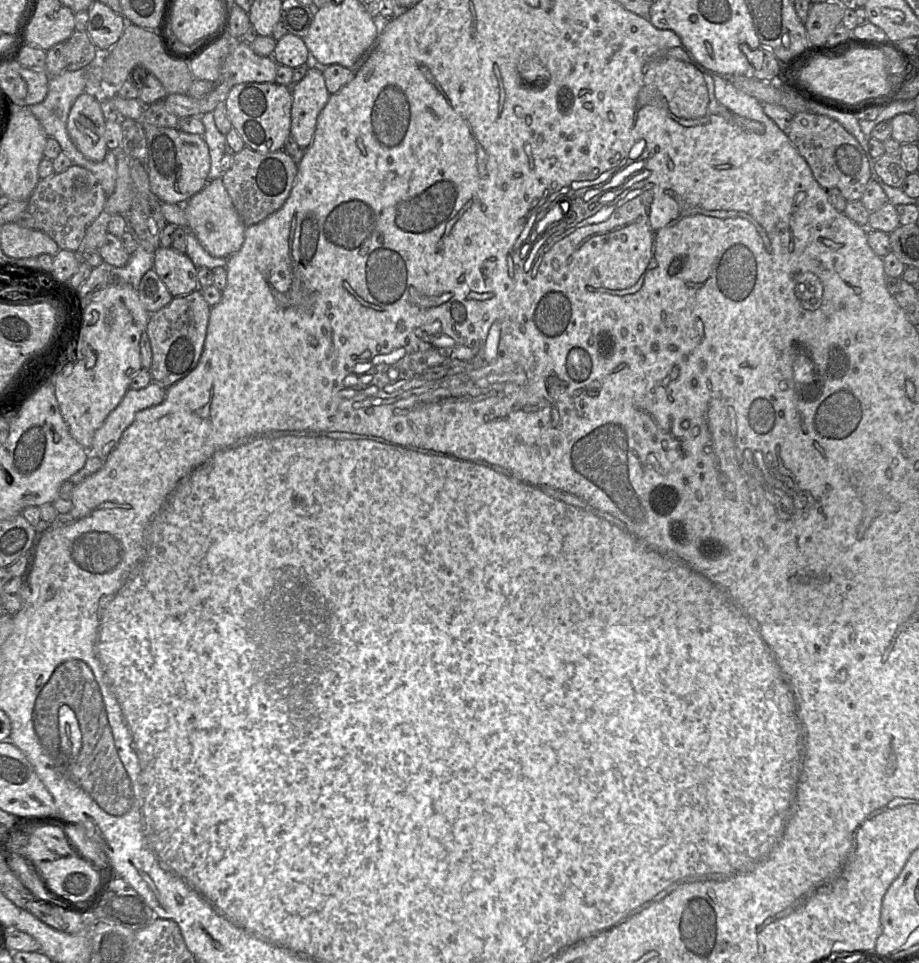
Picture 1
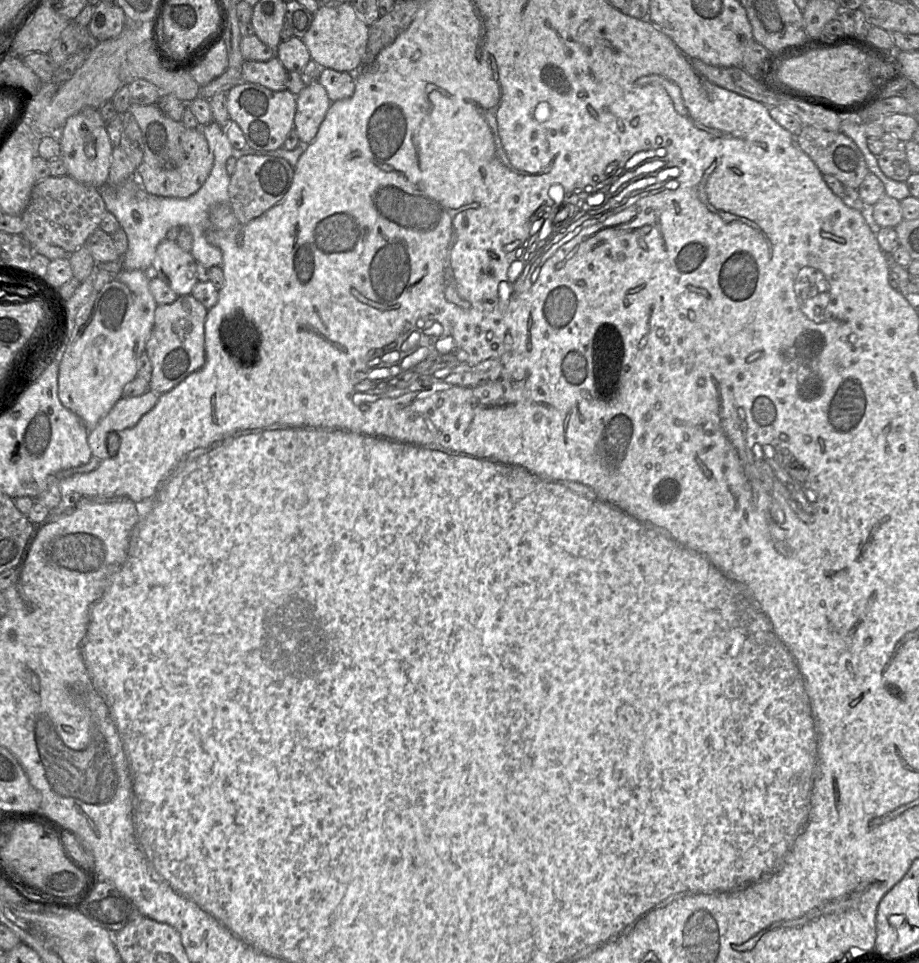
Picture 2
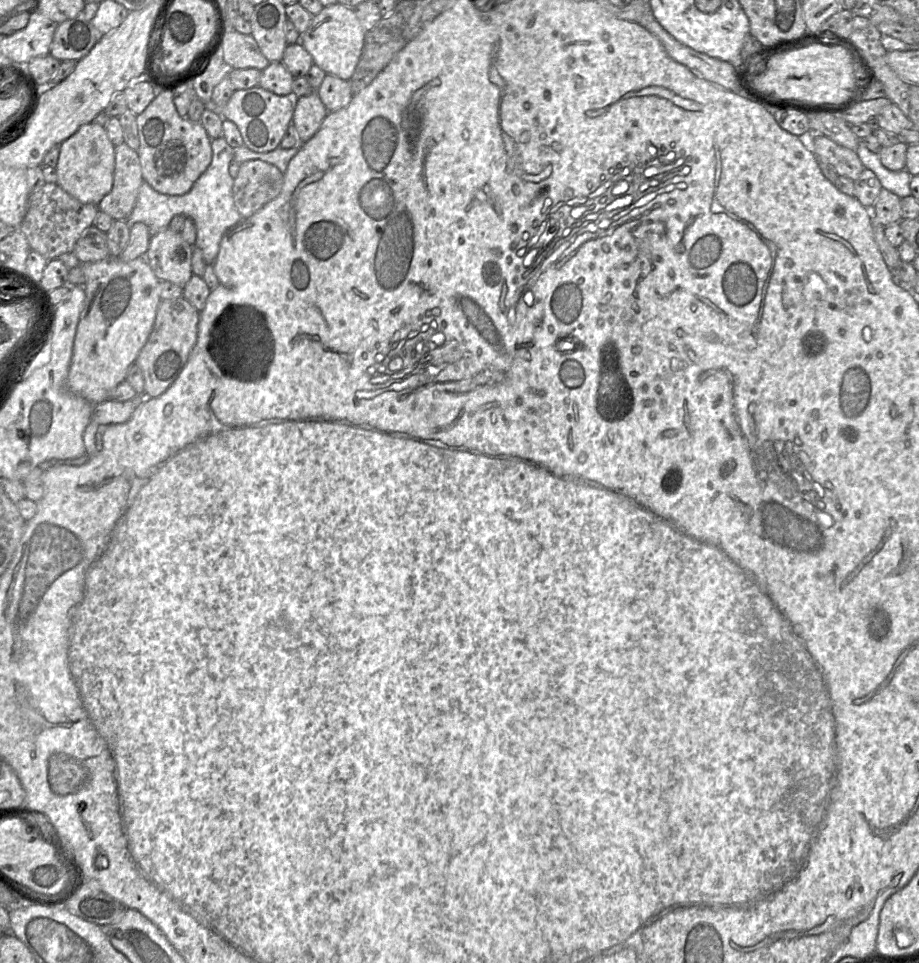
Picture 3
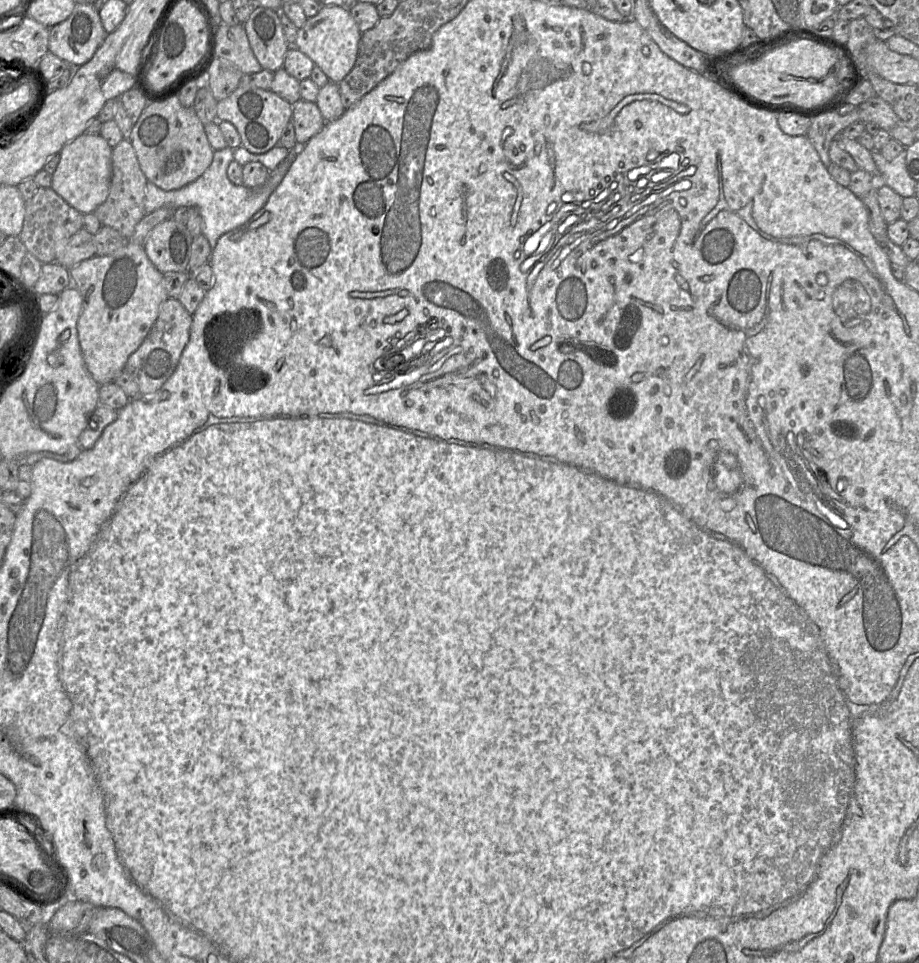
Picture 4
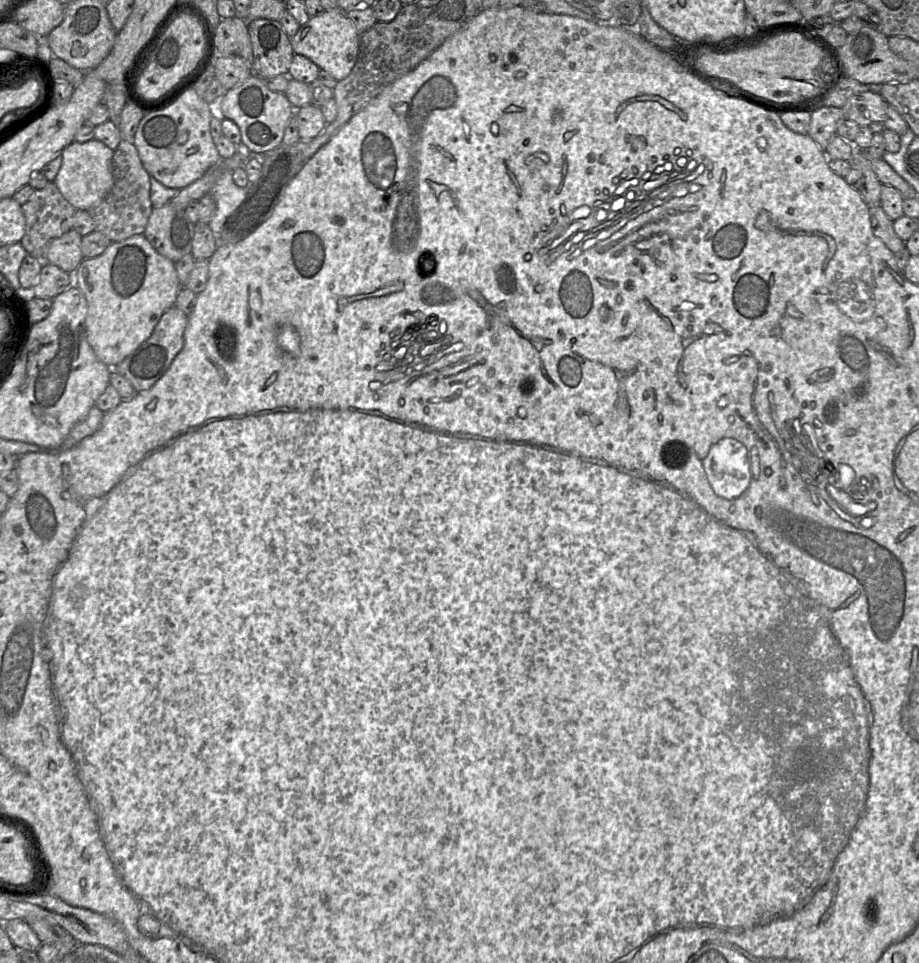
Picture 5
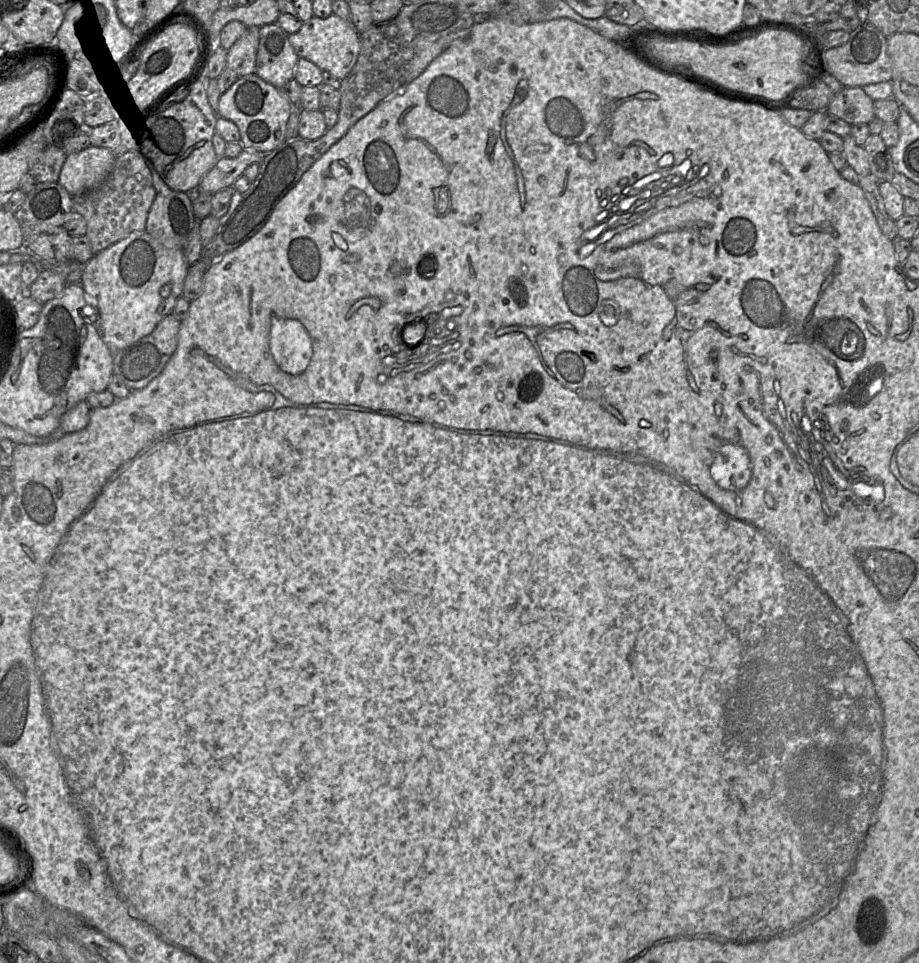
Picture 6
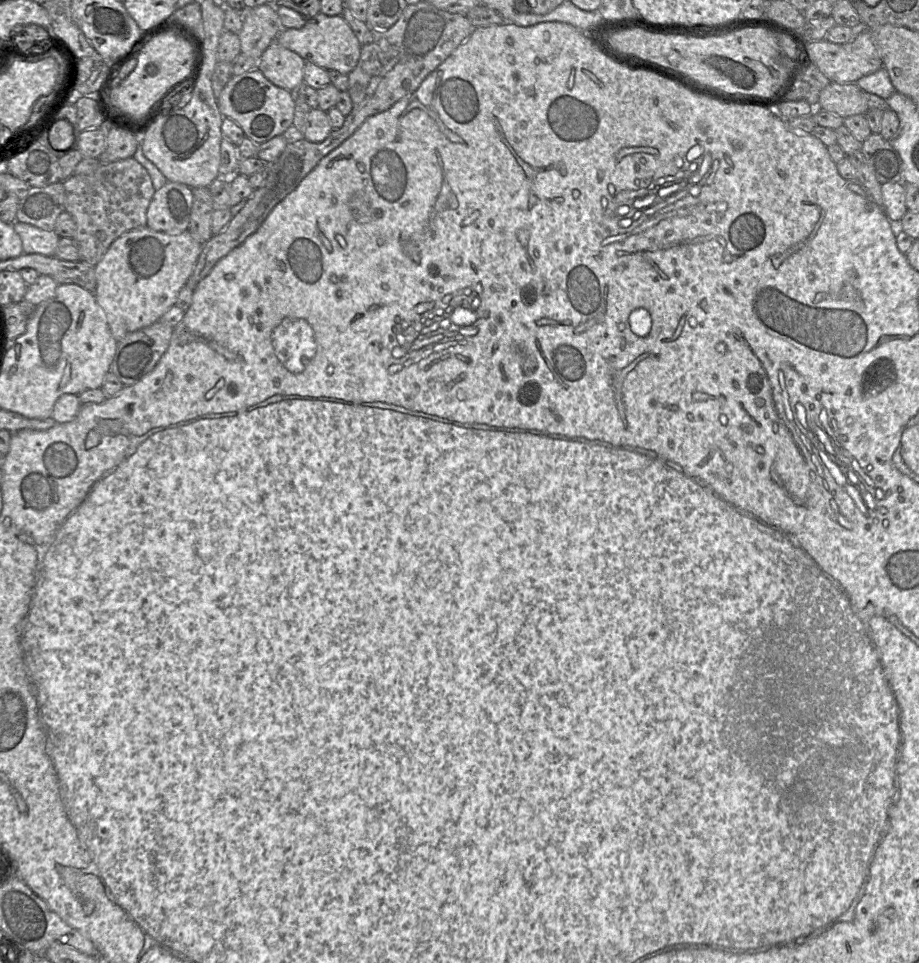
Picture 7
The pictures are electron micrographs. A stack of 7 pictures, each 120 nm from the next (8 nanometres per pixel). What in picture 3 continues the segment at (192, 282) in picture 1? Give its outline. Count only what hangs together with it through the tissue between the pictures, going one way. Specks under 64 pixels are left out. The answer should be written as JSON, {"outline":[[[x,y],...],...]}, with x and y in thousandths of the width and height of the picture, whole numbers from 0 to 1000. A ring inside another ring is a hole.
{"outline":[[[184,237],[164,246],[158,264],[170,288],[200,298],[209,288],[210,255]]]}

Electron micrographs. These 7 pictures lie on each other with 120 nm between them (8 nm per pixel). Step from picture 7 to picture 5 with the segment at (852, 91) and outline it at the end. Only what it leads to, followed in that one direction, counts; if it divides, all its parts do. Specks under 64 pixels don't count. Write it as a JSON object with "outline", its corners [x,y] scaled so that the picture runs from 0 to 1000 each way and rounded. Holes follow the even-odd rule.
{"outline":[[[942,94],[927,100],[916,111],[918,120],[935,131],[950,127],[962,127],[967,108],[956,97]]]}

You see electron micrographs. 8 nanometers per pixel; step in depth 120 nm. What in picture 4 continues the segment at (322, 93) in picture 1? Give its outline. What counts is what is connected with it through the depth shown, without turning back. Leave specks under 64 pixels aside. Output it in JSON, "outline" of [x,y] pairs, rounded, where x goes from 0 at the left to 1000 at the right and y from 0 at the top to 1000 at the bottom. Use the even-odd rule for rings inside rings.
{"outline":[[[325,103],[319,108],[318,127],[324,151],[332,151],[353,131],[351,123],[343,106]]]}

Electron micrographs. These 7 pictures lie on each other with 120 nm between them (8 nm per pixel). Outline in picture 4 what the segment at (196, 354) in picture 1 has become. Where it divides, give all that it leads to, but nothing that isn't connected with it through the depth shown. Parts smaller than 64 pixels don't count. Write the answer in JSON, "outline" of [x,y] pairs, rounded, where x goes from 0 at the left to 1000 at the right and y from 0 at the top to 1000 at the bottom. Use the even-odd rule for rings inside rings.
{"outline":[[[183,308],[174,319],[171,332],[151,361],[139,372],[135,381],[150,398],[153,410],[171,407],[189,387],[197,368],[207,351],[209,327],[194,310]]]}

